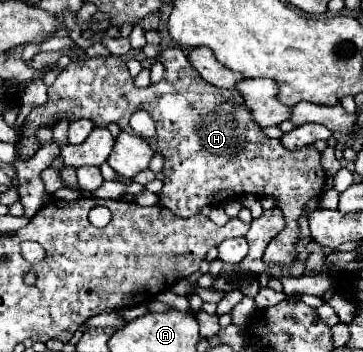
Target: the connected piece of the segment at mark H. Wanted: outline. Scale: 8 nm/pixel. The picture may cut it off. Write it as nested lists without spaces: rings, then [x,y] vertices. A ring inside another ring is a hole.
[[[171,47],[165,49],[159,57],[159,61],[165,65],[165,77],[159,83],[151,83],[149,87],[141,89],[135,85],[135,79],[129,75],[127,65],[121,57],[105,57],[105,59],[87,59],[83,63],[79,61],[71,61],[65,69],[61,69],[61,73],[57,75],[55,83],[49,87],[49,101],[37,109],[33,109],[33,113],[29,113],[27,117],[27,127],[21,133],[19,139],[19,147],[21,147],[21,159],[31,157],[37,149],[39,143],[35,139],[35,129],[39,125],[55,125],[61,119],[93,119],[95,125],[107,125],[111,121],[115,121],[121,131],[131,131],[129,127],[129,117],[135,109],[145,109],[151,113],[153,121],[155,121],[155,137],[149,139],[151,147],[155,153],[161,153],[165,159],[165,181],[163,181],[163,189],[157,193],[159,195],[159,203],[163,207],[167,207],[169,211],[173,211],[175,215],[181,217],[191,217],[197,215],[205,205],[217,205],[225,199],[231,197],[241,197],[241,195],[257,195],[257,197],[273,197],[277,201],[277,209],[283,211],[285,217],[285,227],[283,231],[267,245],[265,255],[263,255],[263,263],[267,267],[293,267],[295,265],[295,249],[297,249],[297,241],[299,241],[299,223],[297,219],[303,215],[305,205],[317,197],[323,187],[325,187],[325,171],[319,163],[319,151],[309,145],[297,151],[289,151],[285,147],[281,147],[279,139],[269,139],[267,135],[263,135],[261,127],[257,127],[257,123],[253,123],[253,119],[249,119],[249,111],[245,111],[245,103],[241,103],[241,95],[237,95],[237,91],[233,89],[217,89],[211,83],[205,83],[197,71],[191,67],[191,63],[187,61],[185,53],[179,47]]]

